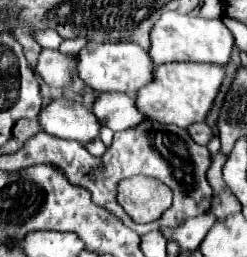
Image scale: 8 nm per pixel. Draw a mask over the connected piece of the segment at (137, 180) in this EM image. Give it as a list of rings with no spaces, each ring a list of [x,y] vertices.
[[[133,176],[122,180],[118,185],[118,204],[138,224],[154,222],[160,218],[160,214],[164,212],[162,198],[164,198],[164,184],[154,178]]]

